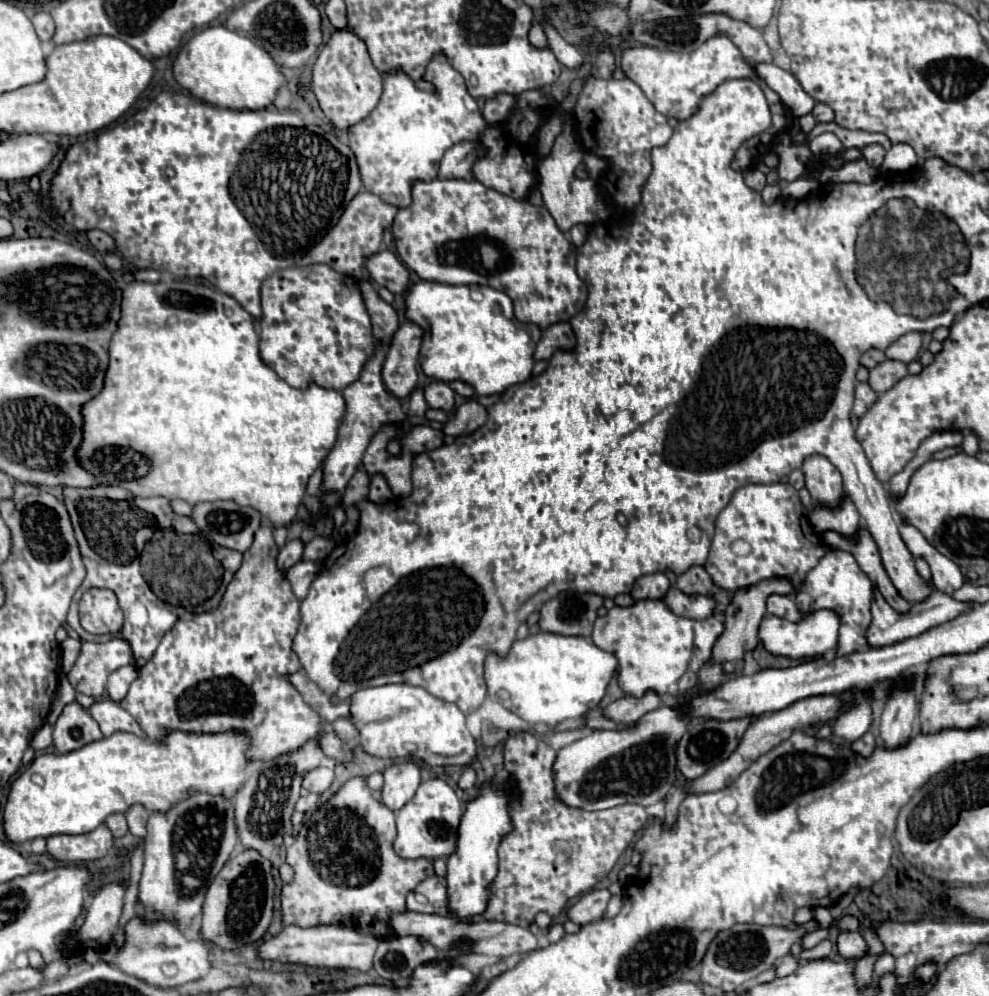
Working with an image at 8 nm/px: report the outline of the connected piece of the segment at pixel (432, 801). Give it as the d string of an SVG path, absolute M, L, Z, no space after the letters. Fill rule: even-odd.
M429 779L419 785L415 797L395 813L397 837L393 849L403 859L425 857L429 861L449 857L457 849L463 807L457 793L443 779Z

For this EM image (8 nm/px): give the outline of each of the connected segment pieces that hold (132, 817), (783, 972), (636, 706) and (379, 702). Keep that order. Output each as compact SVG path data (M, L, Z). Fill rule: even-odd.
M131 805L131 809L125 813L125 817L127 817L129 831L137 839L143 839L145 837L145 827L147 827L147 821L149 821L149 811L143 805Z
M785 955L783 961L781 961L781 965L775 971L775 977L787 977L793 971L797 971L797 959L793 955Z
M645 693L641 699L637 697L621 697L617 701L613 701L611 705L607 705L601 713L611 719L611 721L621 721L621 723L629 723L633 725L635 721L639 721L645 713L655 711L659 707L659 695L657 693Z
M407 683L381 685L353 693L351 719L359 729L361 747L373 757L413 757L431 767L467 767L477 759L477 743L465 727L465 713L455 703L439 701L425 689Z

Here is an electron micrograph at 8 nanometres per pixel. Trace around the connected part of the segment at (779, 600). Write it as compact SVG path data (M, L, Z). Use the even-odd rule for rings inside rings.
M777 593L767 597L767 613L789 619L789 621L799 621L801 617L795 601L789 595L777 595Z

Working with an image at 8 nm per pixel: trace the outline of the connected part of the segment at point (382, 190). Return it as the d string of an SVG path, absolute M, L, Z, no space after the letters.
M437 53L425 67L423 81L431 83L431 91L423 91L403 71L381 73L383 95L377 107L349 129L349 145L357 157L363 187L383 197L395 207L411 205L411 187L415 181L433 181L439 171L441 157L447 149L461 141L479 141L489 127L477 101L469 95L465 79L455 71L443 53Z

